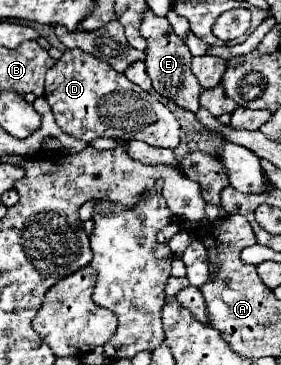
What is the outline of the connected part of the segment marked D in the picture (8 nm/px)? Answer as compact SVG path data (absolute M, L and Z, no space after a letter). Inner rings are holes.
M65 49L63 57L47 71L45 99L53 109L57 125L83 141L109 137L115 141L145 141L153 147L175 149L179 145L179 121L151 93L133 85L109 63L81 49Z

